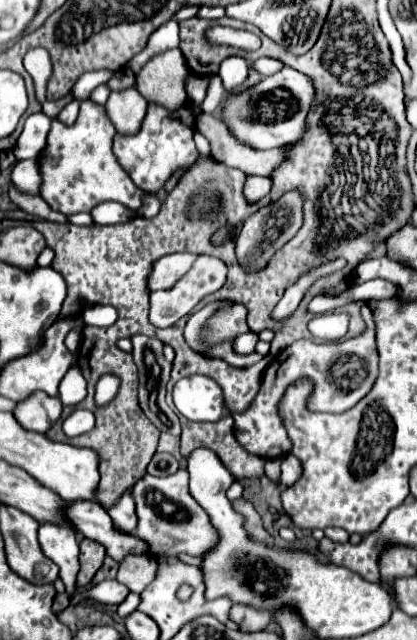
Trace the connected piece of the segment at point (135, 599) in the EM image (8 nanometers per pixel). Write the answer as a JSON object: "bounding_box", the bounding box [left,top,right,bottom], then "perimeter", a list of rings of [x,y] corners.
{"bounding_box":[117,593,141,617],"perimeter":[[[129,593],[127,595],[127,599],[119,605],[119,609],[117,609],[117,613],[119,613],[119,617],[127,617],[127,615],[131,615],[137,607],[139,607],[139,603],[141,603],[141,597],[139,595],[135,595],[135,593]]]}

